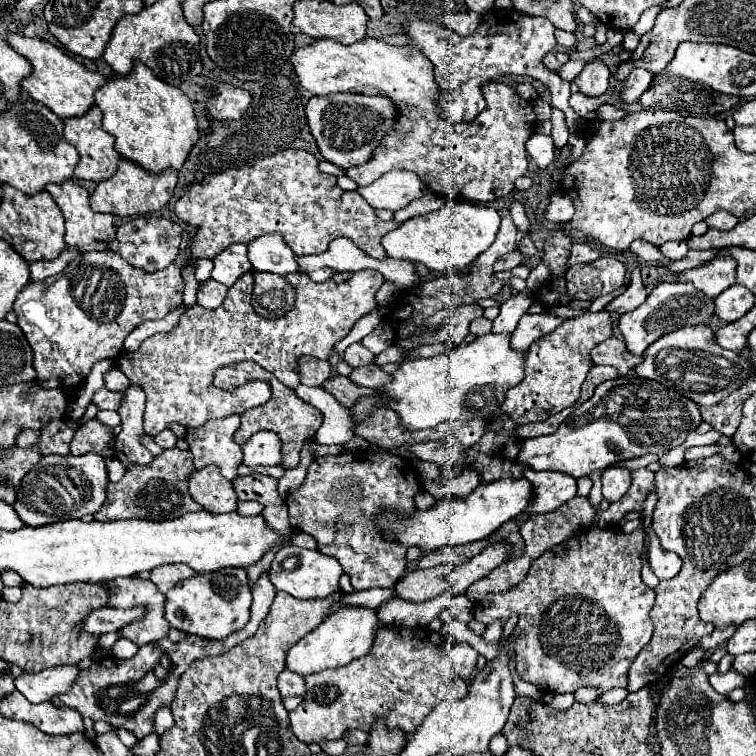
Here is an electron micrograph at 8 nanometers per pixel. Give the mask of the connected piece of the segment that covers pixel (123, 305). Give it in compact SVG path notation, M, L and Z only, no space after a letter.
M85 252L69 262L63 274L27 284L17 300L17 324L31 350L37 382L43 388L77 388L85 382L95 362L117 358L123 340L141 322L159 320L183 302L181 266L171 264L157 272L129 266L115 252Z

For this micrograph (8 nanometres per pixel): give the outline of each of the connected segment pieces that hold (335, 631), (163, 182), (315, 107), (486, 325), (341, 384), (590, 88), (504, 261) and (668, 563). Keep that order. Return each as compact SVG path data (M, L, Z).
M339 608L335 614L327 616L321 626L305 634L293 648L289 648L287 668L301 676L307 676L327 668L345 666L351 660L369 654L377 626L379 626L377 614L371 608Z
M121 160L117 172L113 174L113 178L99 182L95 192L91 194L91 210L93 212L101 212L101 214L113 214L113 216L141 216L141 214L149 214L149 212L157 212L159 208L163 208L177 186L177 172L175 170L167 170L159 174L149 174L145 170L141 170L141 166L137 166L135 162L129 160Z
M331 94L327 98L313 96L305 106L305 114L321 156L343 170L365 164L397 116L389 98L363 94Z
M475 318L473 322L471 322L471 334L475 334L475 336L483 336L483 334L489 334L491 332L491 320L487 320L487 318Z
M333 376L333 378L325 380L323 390L329 392L331 396L335 396L335 400L341 402L345 408L351 408L353 404L357 404L357 400L363 396L373 396L373 390L357 386L349 378L343 378L343 376Z
M589 62L585 64L583 72L575 78L579 92L585 96L601 96L609 88L609 68L603 62Z
M515 250L515 252L499 258L494 264L494 270L495 272L508 271L511 270L511 268L515 268L515 266L519 266L521 262L523 262L523 256L521 256L519 250Z
M649 530L649 536L651 536L651 542L649 542L649 552L647 552L647 558L649 558L649 564L651 564L651 570L655 572L655 576L659 580L671 580L673 576L679 574L681 570L681 558L673 552L665 552L659 544L659 538L655 536L653 530Z

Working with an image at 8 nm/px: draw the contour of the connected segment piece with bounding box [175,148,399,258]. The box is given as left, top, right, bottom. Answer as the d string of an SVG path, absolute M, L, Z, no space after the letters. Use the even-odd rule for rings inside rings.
M283 150L273 156L261 158L249 166L243 168L229 168L217 174L211 174L203 178L203 182L189 188L175 204L175 216L193 228L191 236L191 254L193 258L215 258L223 248L229 244L241 242L249 244L251 240L267 234L267 232L281 232L289 248L297 254L321 254L327 250L329 242L345 236L353 240L363 252L367 252L373 258L387 258L385 250L381 246L381 238L395 230L399 224L395 220L383 222L375 216L375 210L357 194L357 192L345 192L337 186L337 178L323 174L319 168L319 162L313 154L307 150Z

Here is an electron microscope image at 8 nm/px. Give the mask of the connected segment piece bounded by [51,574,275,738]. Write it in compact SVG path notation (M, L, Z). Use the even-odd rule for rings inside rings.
M263 574L257 584L253 586L253 604L251 604L251 618L245 624L245 628L233 632L233 636L227 636L225 640L207 640L199 636L185 636L181 642L171 640L157 640L153 644L145 644L139 648L139 652L129 660L119 660L115 656L105 656L101 660L95 660L91 668L83 670L81 676L75 680L73 688L69 690L67 704L61 700L61 696L53 696L51 704L61 708L73 708L81 716L87 716L91 720L105 720L107 724L115 728L125 728L137 738L143 738L153 732L153 714L159 706L169 706L175 698L175 690L179 684L179 676L191 666L193 660L201 660L205 656L219 656L233 646L241 644L245 638L253 636L259 628L259 624L265 620L269 606L275 598L275 586L269 582L269 574Z

